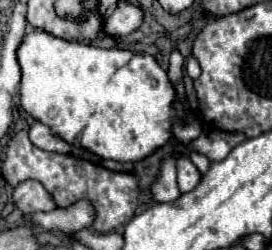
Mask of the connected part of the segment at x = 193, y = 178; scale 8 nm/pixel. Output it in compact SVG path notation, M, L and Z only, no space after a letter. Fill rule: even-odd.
M179 157L177 159L177 183L179 189L183 193L193 191L193 187L197 187L197 183L201 181L201 173L197 171L197 167L193 167L193 163L187 157Z

